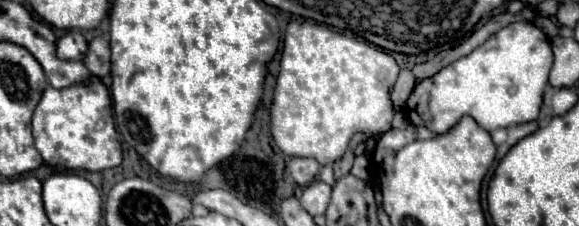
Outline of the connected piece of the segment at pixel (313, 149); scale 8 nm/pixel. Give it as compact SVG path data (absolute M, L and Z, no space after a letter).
M304 18L292 20L286 26L280 72L276 78L270 108L272 136L278 148L288 156L316 158L324 166L342 158L354 132L384 134L392 130L392 118L396 110L390 100L390 88L394 86L398 72L400 66L394 56L374 44L340 34L325 24L310 22Z

